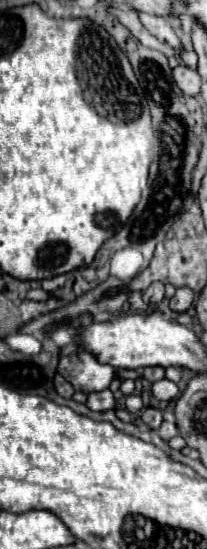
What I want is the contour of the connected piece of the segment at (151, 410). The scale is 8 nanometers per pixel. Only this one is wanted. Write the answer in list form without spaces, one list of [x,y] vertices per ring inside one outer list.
[[[144,407],[142,409],[142,421],[150,427],[150,429],[158,429],[162,423],[162,411],[156,407]]]

